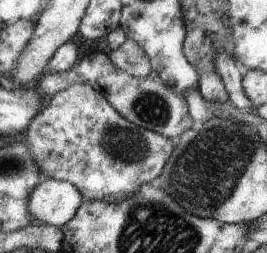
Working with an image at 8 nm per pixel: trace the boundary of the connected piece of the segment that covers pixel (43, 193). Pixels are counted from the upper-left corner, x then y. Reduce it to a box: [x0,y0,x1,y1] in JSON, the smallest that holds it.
[29,177,85,227]

